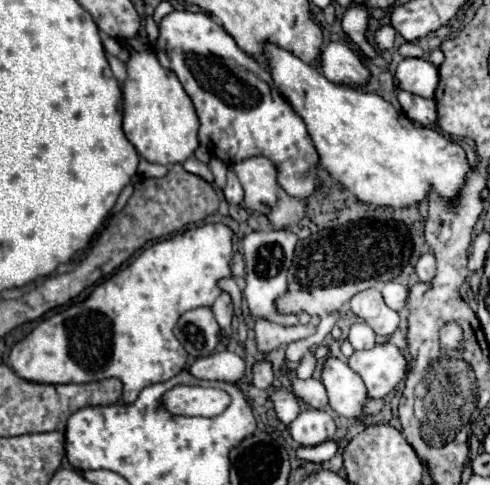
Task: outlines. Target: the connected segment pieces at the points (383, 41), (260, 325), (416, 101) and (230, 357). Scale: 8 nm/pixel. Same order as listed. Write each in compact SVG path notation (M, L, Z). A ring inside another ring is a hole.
M382 26L378 32L376 32L376 42L382 50L390 50L392 44L394 44L394 36L396 36L396 30L394 26Z
M258 320L256 326L254 326L256 346L258 346L258 352L262 356L266 356L274 348L278 348L278 344L286 344L286 342L294 342L294 340L300 340L300 338L308 338L314 330L316 330L316 326L312 326L312 324L284 328L284 326L272 324L268 320Z
M396 84L396 88L394 88L394 92L396 92L396 98L398 98L400 106L404 108L406 116L408 116L412 122L422 124L422 126L436 122L436 102L434 102L434 98L416 96L416 94L412 94L412 92L402 90L398 84Z
M218 350L206 358L198 358L188 372L194 378L238 382L244 376L244 360L230 350Z

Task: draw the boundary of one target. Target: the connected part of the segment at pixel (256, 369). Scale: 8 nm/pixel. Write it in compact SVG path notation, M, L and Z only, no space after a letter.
M265 357L254 365L252 375L252 383L254 386L264 388L264 390L268 390L272 386L274 373L271 363Z

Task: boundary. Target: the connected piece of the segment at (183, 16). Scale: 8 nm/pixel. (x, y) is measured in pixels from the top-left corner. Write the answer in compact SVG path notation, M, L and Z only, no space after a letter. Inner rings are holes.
M174 10L160 22L160 40L154 52L162 66L168 66L178 76L186 94L192 98L200 120L198 138L224 164L246 160L252 156L266 156L278 166L280 186L298 198L308 198L316 190L314 166L318 154L306 134L302 118L288 106L288 100L276 90L270 72L260 66L252 72L252 82L236 76L224 58L216 56L204 38L212 38L214 28L220 28L204 12Z

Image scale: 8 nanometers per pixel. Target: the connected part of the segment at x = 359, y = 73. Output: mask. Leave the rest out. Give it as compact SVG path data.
M330 42L322 50L322 72L330 82L344 86L366 86L372 76L362 58L340 42Z

